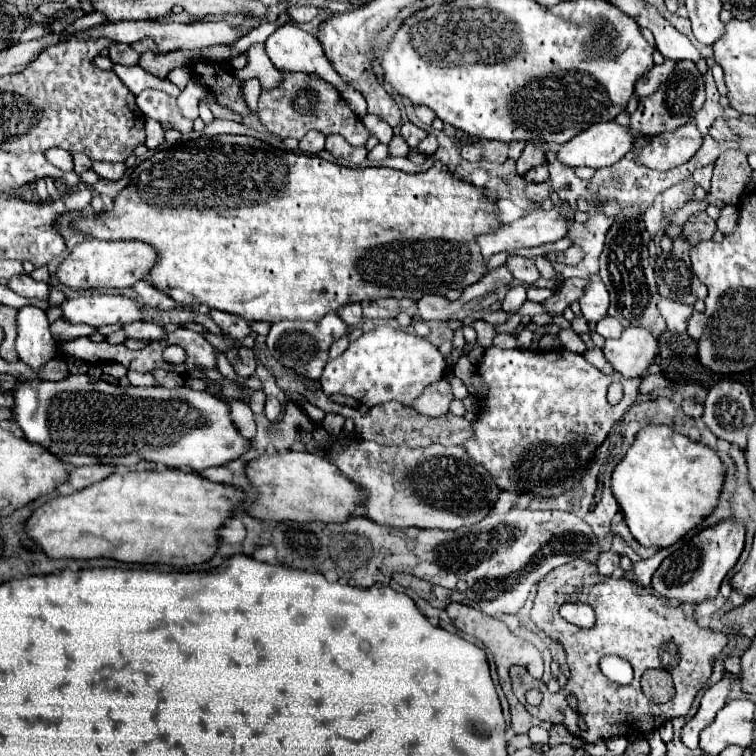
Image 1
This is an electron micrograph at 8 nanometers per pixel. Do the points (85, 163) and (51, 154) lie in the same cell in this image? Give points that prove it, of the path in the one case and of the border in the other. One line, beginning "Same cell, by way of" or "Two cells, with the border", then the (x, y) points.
Two cells, with the border (72, 154), (74, 170)

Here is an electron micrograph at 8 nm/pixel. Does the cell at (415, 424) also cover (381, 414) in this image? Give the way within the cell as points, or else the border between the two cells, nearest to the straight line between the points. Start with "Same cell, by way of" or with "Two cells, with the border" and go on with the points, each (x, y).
Same cell, by way of (389, 423)

